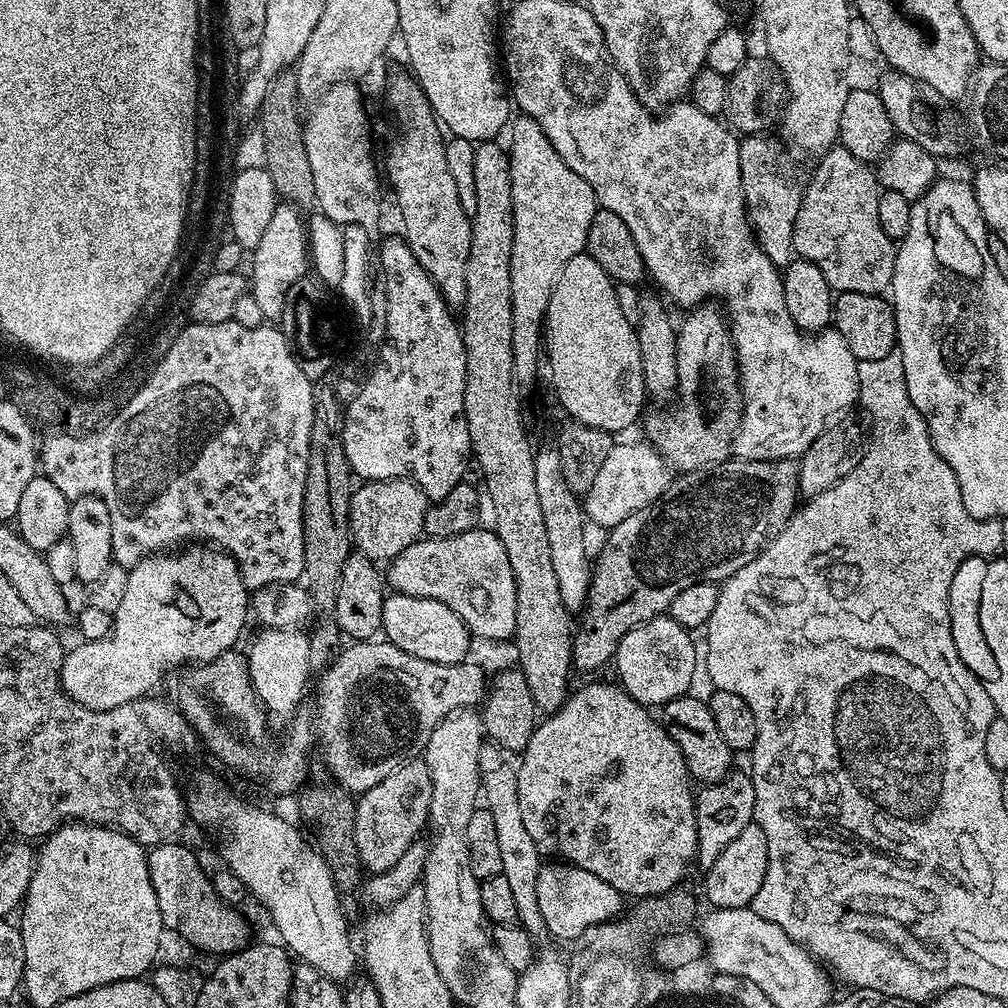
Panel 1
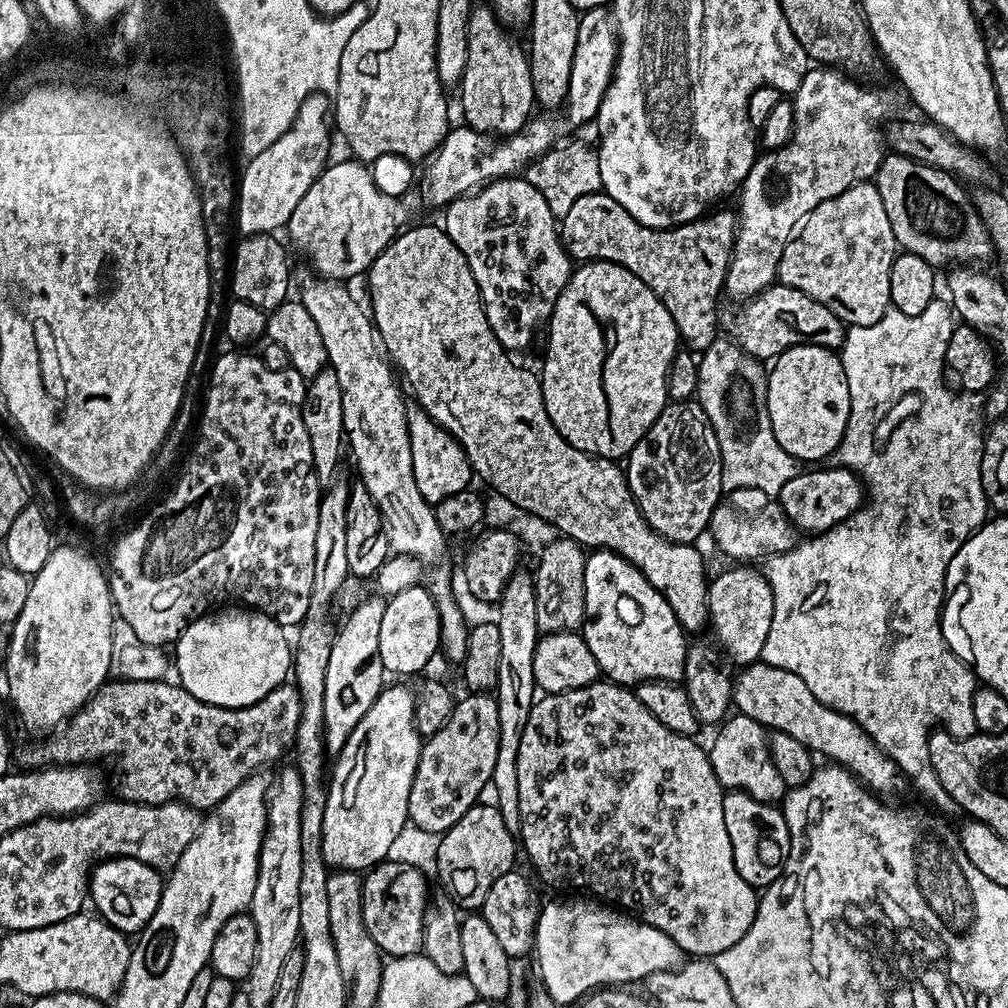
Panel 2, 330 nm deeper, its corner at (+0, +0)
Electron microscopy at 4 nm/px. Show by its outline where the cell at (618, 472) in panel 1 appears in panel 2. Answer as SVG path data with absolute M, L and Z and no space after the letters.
M739 488L738 490L734 490L732 493L730 493L730 500L732 500L732 504L728 504L728 502L722 502L714 510L714 514L712 515L712 522L710 525L710 536L713 536L713 538L716 539L717 546L720 547L726 555L733 556L733 558L736 559L733 561L760 562L767 557L774 556L782 552L788 552L790 549L792 549L792 547L794 546L794 539L792 540L794 529L792 527L792 524L788 520L788 515L786 515L786 513L782 510L779 499L766 495L762 490L754 490L753 488Z

